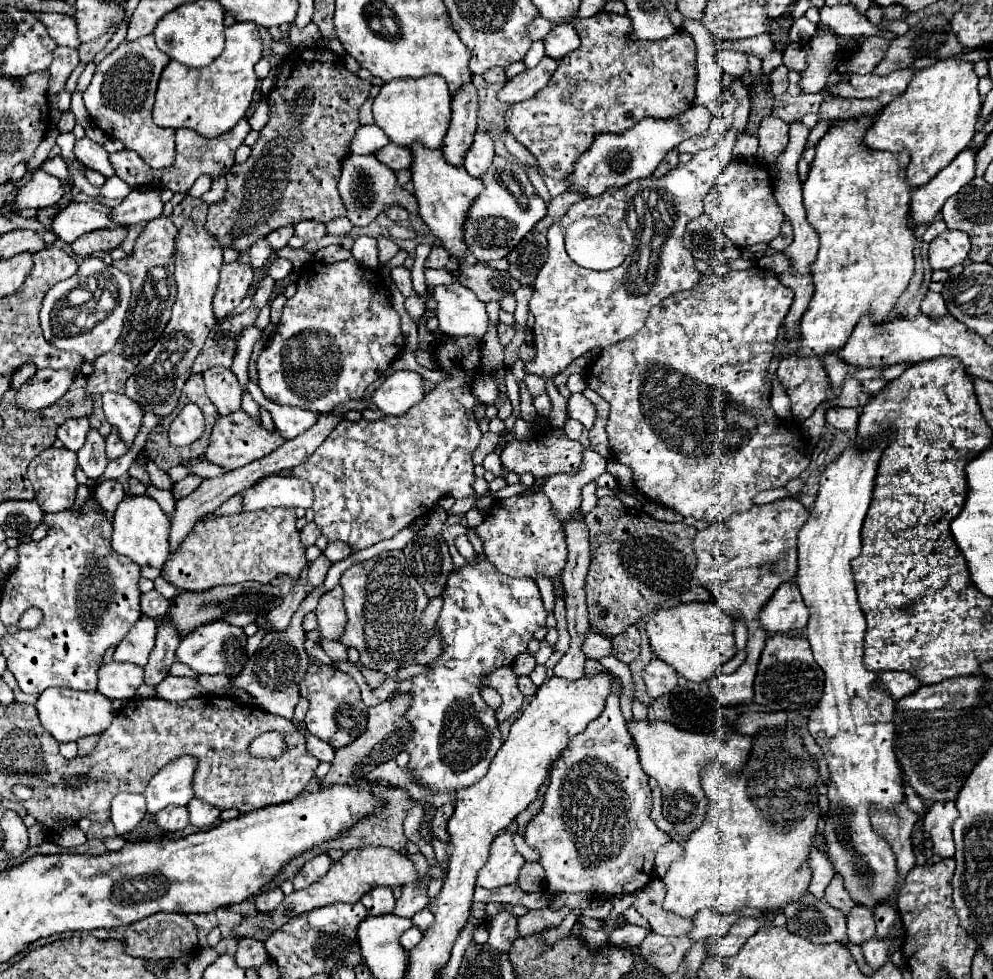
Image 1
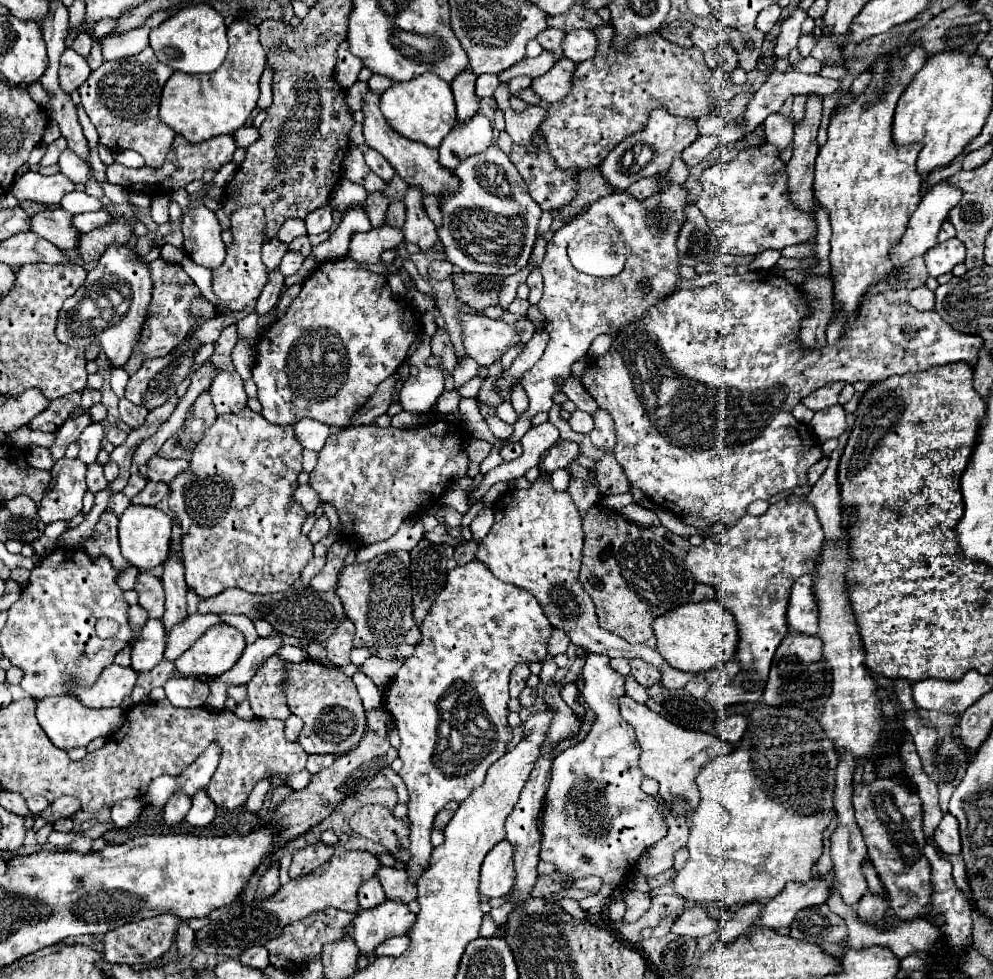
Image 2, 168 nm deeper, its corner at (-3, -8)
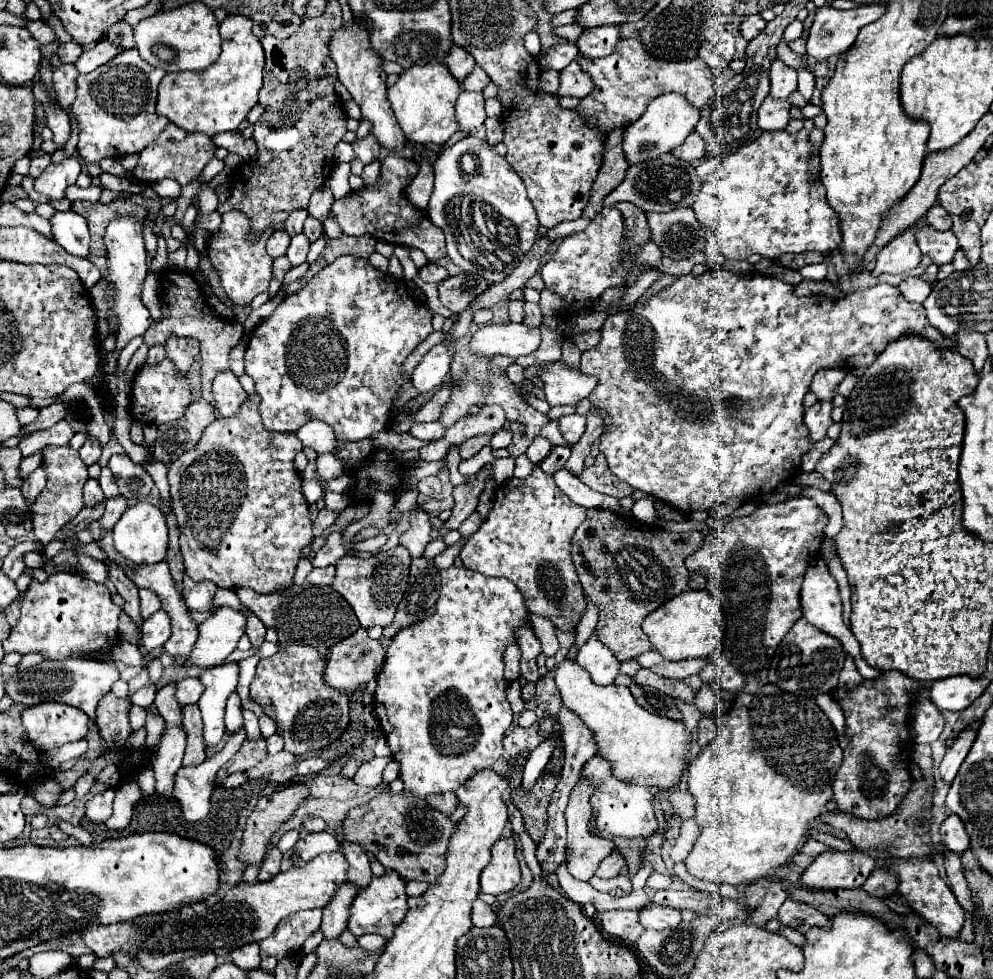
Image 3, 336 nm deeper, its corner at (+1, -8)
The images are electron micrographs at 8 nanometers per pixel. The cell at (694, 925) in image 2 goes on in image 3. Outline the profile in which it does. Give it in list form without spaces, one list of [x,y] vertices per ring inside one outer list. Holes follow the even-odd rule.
[[[649,904],[643,910],[639,910],[639,922],[645,930],[665,930],[675,928],[681,922],[681,914],[679,910],[669,906]]]

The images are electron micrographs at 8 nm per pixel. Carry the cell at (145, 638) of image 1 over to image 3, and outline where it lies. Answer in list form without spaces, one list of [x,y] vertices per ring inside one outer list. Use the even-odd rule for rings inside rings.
[[[165,610],[155,612],[143,622],[143,646],[147,650],[161,648],[171,636],[171,620]]]

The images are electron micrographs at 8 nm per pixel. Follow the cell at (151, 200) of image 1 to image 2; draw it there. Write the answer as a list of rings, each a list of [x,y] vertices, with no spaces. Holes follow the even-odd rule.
[[[93,210],[93,212],[83,212],[83,214],[77,214],[73,218],[73,226],[85,234],[89,230],[95,230],[95,228],[101,228],[105,224],[111,224],[113,222],[113,216],[111,212],[107,210]]]

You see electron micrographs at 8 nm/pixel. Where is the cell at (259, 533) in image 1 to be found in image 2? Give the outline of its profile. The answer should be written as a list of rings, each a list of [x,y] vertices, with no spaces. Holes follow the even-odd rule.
[[[243,408],[239,414],[219,416],[219,420],[207,428],[201,444],[193,450],[191,468],[169,482],[169,506],[183,524],[181,552],[189,590],[201,598],[217,596],[227,588],[271,594],[287,590],[299,578],[301,570],[313,558],[313,544],[301,534],[307,512],[289,500],[297,486],[297,474],[301,472],[301,450],[291,426],[271,424],[251,408]]]

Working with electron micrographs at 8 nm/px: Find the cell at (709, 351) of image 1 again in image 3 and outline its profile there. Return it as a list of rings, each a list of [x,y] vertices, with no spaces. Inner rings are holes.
[[[707,268],[701,276],[683,274],[679,276],[671,286],[659,290],[653,294],[647,302],[637,302],[629,310],[619,310],[615,314],[609,314],[603,328],[601,328],[601,340],[591,350],[585,350],[581,354],[581,372],[589,372],[599,378],[597,388],[589,394],[589,402],[595,408],[601,408],[609,414],[611,424],[605,428],[603,436],[599,438],[599,450],[607,458],[609,470],[627,482],[631,488],[637,488],[649,496],[655,496],[659,500],[665,500],[679,508],[681,512],[689,514],[695,510],[711,510],[715,504],[735,498],[735,496],[755,496],[761,498],[765,494],[771,494],[781,482],[793,480],[801,470],[801,456],[813,446],[809,440],[809,432],[803,422],[803,398],[809,392],[811,378],[821,368],[843,368],[843,370],[857,370],[863,372],[863,368],[869,368],[873,360],[883,352],[883,348],[897,340],[903,334],[921,334],[927,340],[939,344],[939,346],[953,346],[951,338],[941,336],[925,318],[923,304],[911,304],[907,302],[899,288],[889,284],[879,284],[867,290],[857,290],[847,298],[829,298],[829,296],[807,296],[797,298],[793,294],[793,286],[779,280],[769,278],[761,274],[733,274],[729,270],[711,270]]]

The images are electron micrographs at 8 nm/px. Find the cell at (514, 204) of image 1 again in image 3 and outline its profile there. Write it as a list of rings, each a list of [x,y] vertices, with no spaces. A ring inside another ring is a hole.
[[[475,136],[459,140],[437,156],[435,190],[427,216],[445,232],[447,256],[463,272],[479,274],[489,284],[505,280],[517,268],[539,230],[537,212],[523,180],[493,146]]]

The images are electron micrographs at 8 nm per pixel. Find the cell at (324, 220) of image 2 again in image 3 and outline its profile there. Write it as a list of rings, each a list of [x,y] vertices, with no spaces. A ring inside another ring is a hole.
[[[325,186],[325,188],[319,188],[311,194],[311,204],[309,204],[309,216],[317,218],[317,220],[325,220],[327,212],[331,210],[331,204],[333,204],[333,194],[331,190]]]

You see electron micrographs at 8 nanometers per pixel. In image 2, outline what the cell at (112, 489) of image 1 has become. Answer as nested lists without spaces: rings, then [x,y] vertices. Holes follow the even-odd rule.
[[[105,510],[93,530],[93,536],[85,542],[85,550],[89,556],[107,556],[113,560],[117,570],[125,570],[129,564],[119,552],[119,538],[117,538],[117,516],[111,510]]]

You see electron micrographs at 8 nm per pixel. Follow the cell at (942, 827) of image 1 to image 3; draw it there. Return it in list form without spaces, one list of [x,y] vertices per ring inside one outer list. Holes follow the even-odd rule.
[[[951,814],[943,824],[941,824],[941,844],[949,848],[951,852],[965,852],[969,848],[969,834],[957,814]]]

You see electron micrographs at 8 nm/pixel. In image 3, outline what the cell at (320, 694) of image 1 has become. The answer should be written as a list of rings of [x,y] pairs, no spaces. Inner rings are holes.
[[[289,644],[283,652],[261,660],[251,682],[251,698],[275,720],[277,734],[285,742],[285,752],[295,756],[325,748],[335,742],[349,724],[349,696],[325,684],[325,662],[325,654],[319,654],[317,648]]]

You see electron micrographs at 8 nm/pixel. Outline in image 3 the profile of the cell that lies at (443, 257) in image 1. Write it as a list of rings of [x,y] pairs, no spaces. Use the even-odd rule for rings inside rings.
[[[429,262],[427,266],[423,266],[423,268],[419,270],[419,278],[421,278],[423,282],[435,282],[435,284],[439,284],[439,282],[443,282],[447,276],[449,276],[449,272],[447,272],[443,266],[433,264],[433,262]]]

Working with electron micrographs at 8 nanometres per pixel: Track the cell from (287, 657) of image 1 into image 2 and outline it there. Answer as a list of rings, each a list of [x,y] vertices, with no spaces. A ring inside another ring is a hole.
[[[279,656],[267,658],[257,674],[251,678],[247,686],[247,696],[251,702],[251,710],[259,718],[289,718],[289,708],[285,700],[285,680],[289,678],[287,660]]]

